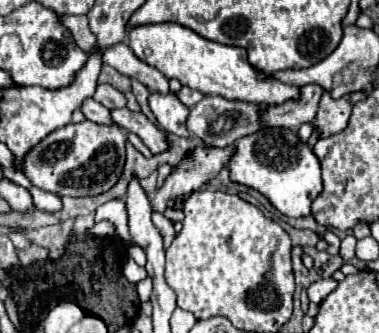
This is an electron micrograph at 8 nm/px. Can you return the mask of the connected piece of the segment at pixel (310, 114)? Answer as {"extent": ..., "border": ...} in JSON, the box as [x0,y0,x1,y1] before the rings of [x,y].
{"extent":[260,85,324,129],"border":[[[304,85],[300,101],[290,101],[278,107],[262,107],[260,121],[270,127],[290,127],[290,129],[298,129],[302,123],[312,123],[316,117],[322,91],[324,89],[320,85]]]}

